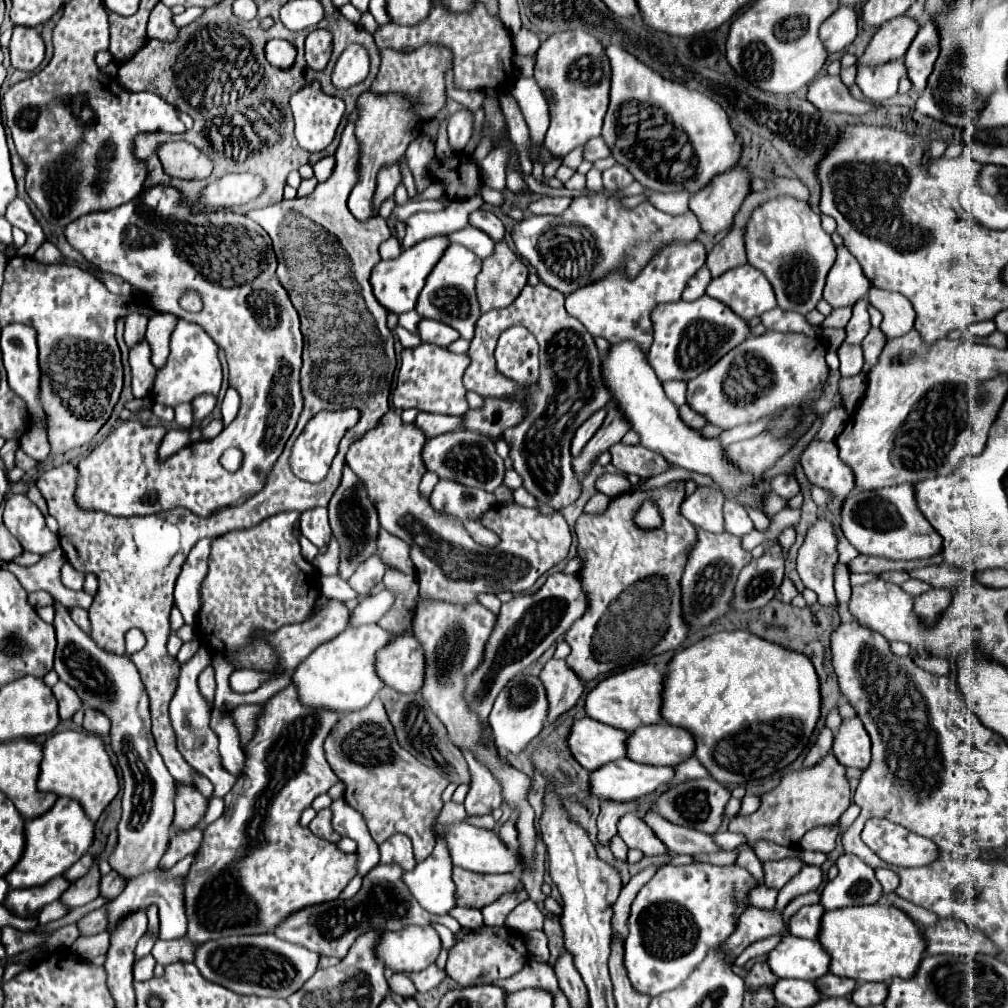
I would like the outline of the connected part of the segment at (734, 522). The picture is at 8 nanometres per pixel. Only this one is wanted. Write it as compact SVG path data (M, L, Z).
M725 499L725 531L743 537L753 529L753 521L749 519L747 511L733 499Z

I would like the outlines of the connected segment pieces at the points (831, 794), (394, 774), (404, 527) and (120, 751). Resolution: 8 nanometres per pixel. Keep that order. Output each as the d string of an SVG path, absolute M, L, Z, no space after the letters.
M829 753L825 761L819 761L813 769L799 769L783 775L781 783L761 795L761 805L755 813L747 817L733 817L729 821L729 831L741 833L747 843L755 843L759 839L795 847L799 839L817 825L833 825L847 811L851 793L849 781L845 777L845 767Z
M375 697L365 709L345 713L341 717L341 721L335 725L333 733L329 733L329 737L325 741L325 755L327 755L327 761L329 761L331 769L335 771L335 775L345 783L345 801L365 817L373 841L381 843L395 833L403 833L413 841L415 859L423 861L423 857L427 857L431 853L431 849L423 851L423 841L435 841L435 825L437 825L437 817L443 809L441 793L449 785L449 781L439 771L423 765L409 751L399 747L393 725L385 713L385 707L381 705L379 697Z
M391 409L379 429L365 433L365 437L355 441L347 451L347 465L367 489L379 513L381 527L411 545L421 599L471 605L479 593L511 591L517 595L527 591L545 571L567 557L571 531L559 511L547 517L517 503L493 505L481 519L483 525L501 539L501 543L491 549L477 545L453 517L433 511L429 499L419 497L419 481L425 473L421 461L425 441L425 435L415 425L403 425L401 417Z
M55 603L53 607L53 627L57 631L55 671L59 679L79 693L85 707L101 709L103 713L107 713L107 717L111 717L111 747L119 759L123 773L123 815L117 827L117 845L109 855L109 865L119 873L121 879L135 879L157 869L159 859L169 845L175 781L165 769L165 763L161 761L161 755L153 745L149 699L135 665L129 661L129 657L117 657L99 649L97 643L75 625L67 607L59 603Z

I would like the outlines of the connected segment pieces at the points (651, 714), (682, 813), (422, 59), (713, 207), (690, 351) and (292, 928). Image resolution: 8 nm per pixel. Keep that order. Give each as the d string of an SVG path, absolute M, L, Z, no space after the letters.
M637 665L631 667L627 671L609 675L607 679L603 679L589 695L587 695L587 715L623 729L627 733L633 733L637 727L641 725L653 725L653 723L661 723L661 693L663 693L663 683L665 683L665 673L659 671L655 665Z
M705 777L705 779L691 779L691 781L685 781L685 783L673 785L665 793L655 795L651 799L651 803L653 803L653 809L663 819L667 819L675 825L693 827L701 833L713 835L721 827L721 813L723 813L723 807L727 805L729 797L731 797L731 791L725 785L721 785L713 777Z
M425 45L413 53L399 55L393 51L381 51L381 69L371 85L373 91L377 93L391 93L399 91L405 93L413 99L419 99L417 113L425 117L427 121L435 117L445 107L445 73L453 67L453 53L449 47L443 45Z
M739 165L723 177L713 179L709 189L701 189L689 201L689 209L701 223L707 235L717 235L733 225L735 213L739 211L743 199L749 195L749 181Z
M709 295L691 303L675 301L657 305L651 313L651 321L653 345L649 347L649 363L663 383L673 379L691 381L749 335L747 323L729 311L727 305L721 305L721 301Z
M377 865L369 875L363 877L361 891L349 899L349 901L329 901L319 905L309 905L299 909L297 913L291 913L287 919L283 919L277 929L273 929L273 935L277 935L283 941L301 945L321 957L337 957L343 959L349 951L349 945L357 939L357 935L365 933L365 929L385 929L385 931L397 931L407 925L433 925L433 923L455 923L449 917L431 915L429 911L421 909L417 901L413 901L413 895L405 885L401 885L401 873L403 869L399 865Z

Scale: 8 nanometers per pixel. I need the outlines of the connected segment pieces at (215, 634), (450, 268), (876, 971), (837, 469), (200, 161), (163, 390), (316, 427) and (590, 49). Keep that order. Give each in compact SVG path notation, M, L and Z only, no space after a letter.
M279 513L277 517L261 521L261 525L255 525L253 529L229 531L213 541L209 573L201 585L201 611L197 617L197 635L201 641L211 645L213 651L223 653L235 665L235 669L247 667L255 671L271 671L277 663L277 655L265 641L251 641L253 631L263 629L267 633L273 633L283 625L307 621L321 593L319 573L313 565L309 571L309 563L303 559L299 541L293 535L297 521L299 513Z
M453 243L445 251L445 257L437 263L437 269L433 269L433 273L427 277L425 289L421 291L421 297L417 301L415 309L421 317L441 321L461 333L463 339L457 339L447 347L451 353L465 353L469 349L467 341L473 339L475 323L481 317L481 309L479 309L477 293L475 293L475 281L479 271L481 267L473 267L473 263L465 263L465 247L459 243Z
M889 903L825 911L819 943L831 955L831 973L855 979L857 983L889 983L895 977L911 979L917 973L927 947L915 921L905 911Z
M813 439L801 455L801 467L813 485L831 493L827 509L839 517L845 497L855 487L855 476L848 465L839 461L836 444Z
M185 141L161 145L159 157L165 173L179 179L205 179L211 175L211 159Z
M179 319L171 335L171 351L167 363L155 375L153 401L175 407L179 403L193 401L201 393L217 395L221 389L221 363L217 359L217 351L219 347L215 341L197 323Z
M345 409L345 411L319 411L307 425L305 429L301 431L301 435L295 439L293 443L293 449L291 449L291 457L289 457L289 465L291 465L291 471L303 479L303 481L309 481L309 483L319 483L325 479L329 467L331 467L331 461L337 453L337 447L339 447L339 441L343 439L345 431L351 429L353 425L357 425L359 421L359 411L357 409Z
M559 31L545 39L537 51L535 81L553 99L549 103L551 125L545 135L545 147L553 155L567 155L601 135L603 117L609 107L611 65L603 45L593 35L585 31Z

